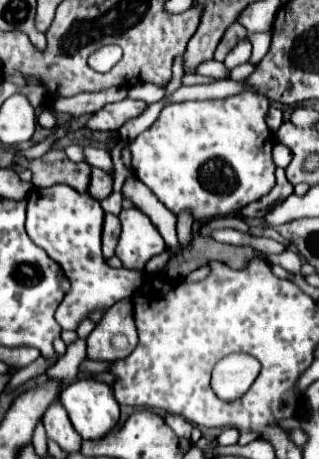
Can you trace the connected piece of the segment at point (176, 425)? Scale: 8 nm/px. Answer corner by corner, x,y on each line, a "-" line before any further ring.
167,414
165,416
165,422
169,424
169,428
177,434
177,436
185,436
185,438
189,438
191,436
191,422
187,422
187,420
183,420
183,416
175,416
175,414

